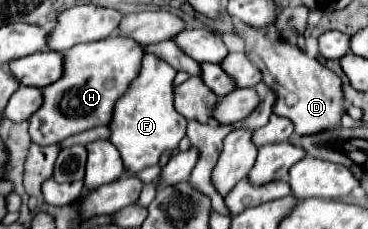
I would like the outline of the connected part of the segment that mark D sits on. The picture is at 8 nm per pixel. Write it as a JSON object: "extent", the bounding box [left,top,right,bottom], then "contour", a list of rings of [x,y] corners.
{"extent":[237,25,345,135],"contour":[[[245,25],[237,35],[245,41],[249,61],[261,69],[263,83],[275,93],[273,113],[293,121],[297,135],[311,135],[339,125],[345,107],[341,95],[341,79],[333,71],[303,53],[295,43],[281,41],[281,37],[271,37],[267,29]]]}

